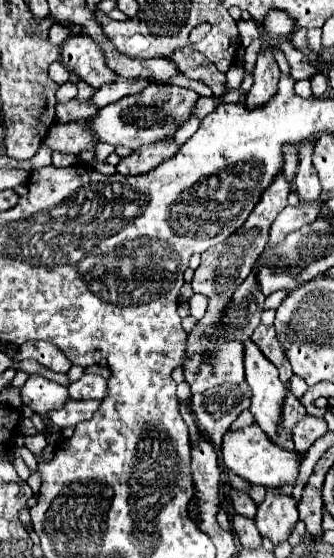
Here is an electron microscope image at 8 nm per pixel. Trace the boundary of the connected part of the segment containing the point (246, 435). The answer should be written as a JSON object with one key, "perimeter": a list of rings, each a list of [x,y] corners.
{"perimeter":[[[248,425],[240,429],[228,429],[222,439],[222,461],[224,467],[230,469],[234,475],[246,479],[252,485],[264,485],[264,487],[282,487],[286,483],[296,483],[298,477],[298,461],[296,451],[284,451],[276,447],[266,433],[258,425]]]}

